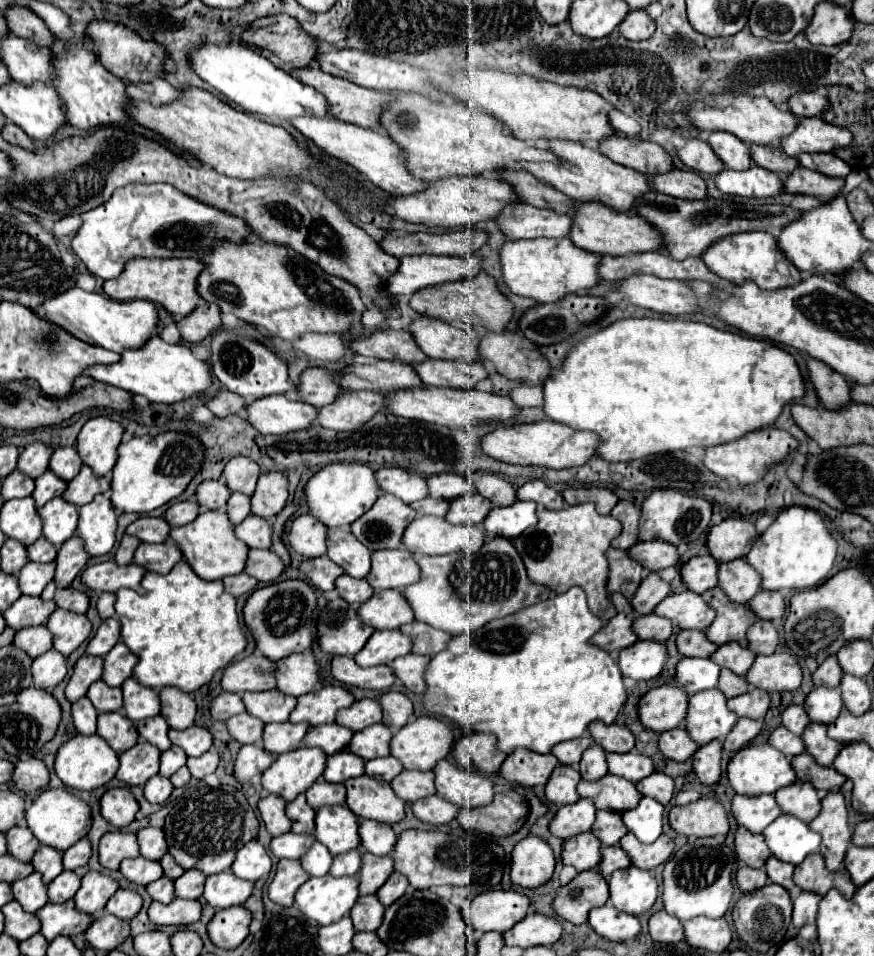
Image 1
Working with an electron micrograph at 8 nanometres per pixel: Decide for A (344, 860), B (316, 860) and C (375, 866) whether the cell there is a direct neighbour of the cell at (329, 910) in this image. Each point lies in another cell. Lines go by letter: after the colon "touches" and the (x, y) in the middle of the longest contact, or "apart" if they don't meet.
A: touches (342, 875)
B: touches (319, 876)
C: touches (357, 886)

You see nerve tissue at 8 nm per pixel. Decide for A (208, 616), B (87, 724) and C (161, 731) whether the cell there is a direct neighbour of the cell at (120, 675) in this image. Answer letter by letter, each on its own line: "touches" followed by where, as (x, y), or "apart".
A: touches (131, 653)
B: apart
C: apart

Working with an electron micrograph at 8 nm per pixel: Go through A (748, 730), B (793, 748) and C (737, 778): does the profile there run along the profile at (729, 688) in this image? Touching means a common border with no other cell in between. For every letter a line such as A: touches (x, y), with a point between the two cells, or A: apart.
A: apart
B: apart
C: apart

